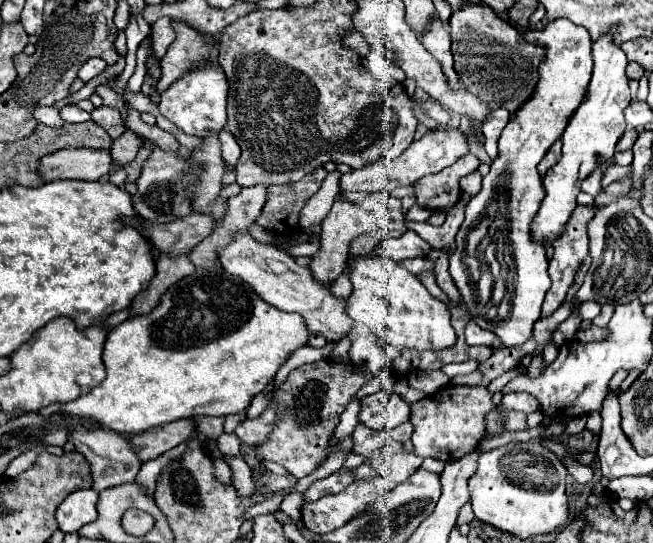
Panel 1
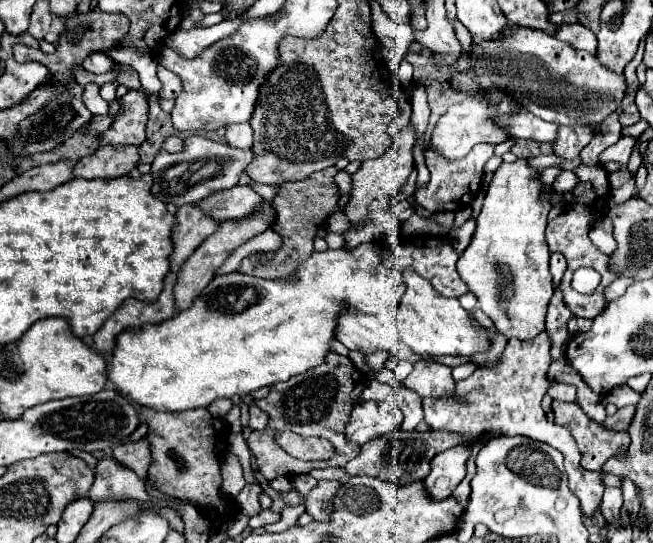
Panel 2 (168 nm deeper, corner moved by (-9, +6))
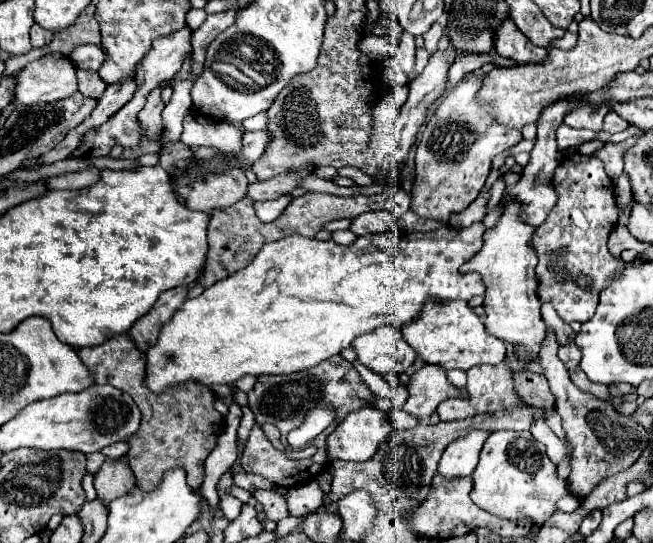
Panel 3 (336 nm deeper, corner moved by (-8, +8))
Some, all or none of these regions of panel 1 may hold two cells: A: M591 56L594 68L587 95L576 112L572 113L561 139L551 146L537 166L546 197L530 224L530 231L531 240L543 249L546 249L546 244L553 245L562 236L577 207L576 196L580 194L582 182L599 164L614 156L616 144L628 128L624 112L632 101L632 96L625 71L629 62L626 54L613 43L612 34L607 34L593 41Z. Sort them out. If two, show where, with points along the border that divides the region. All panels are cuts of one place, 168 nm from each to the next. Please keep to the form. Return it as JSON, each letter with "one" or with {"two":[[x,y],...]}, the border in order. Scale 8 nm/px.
{"A":{"two":[[561,139],[561,155],[544,174],[543,178]]}}

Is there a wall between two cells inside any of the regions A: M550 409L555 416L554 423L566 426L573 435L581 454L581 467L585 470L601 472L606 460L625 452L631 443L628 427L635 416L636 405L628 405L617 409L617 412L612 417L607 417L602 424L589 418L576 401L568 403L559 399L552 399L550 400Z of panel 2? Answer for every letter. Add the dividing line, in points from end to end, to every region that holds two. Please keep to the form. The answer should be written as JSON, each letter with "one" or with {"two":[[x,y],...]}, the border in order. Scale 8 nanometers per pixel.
{"A":{"two":[[602,424],[604,427],[627,431]]}}

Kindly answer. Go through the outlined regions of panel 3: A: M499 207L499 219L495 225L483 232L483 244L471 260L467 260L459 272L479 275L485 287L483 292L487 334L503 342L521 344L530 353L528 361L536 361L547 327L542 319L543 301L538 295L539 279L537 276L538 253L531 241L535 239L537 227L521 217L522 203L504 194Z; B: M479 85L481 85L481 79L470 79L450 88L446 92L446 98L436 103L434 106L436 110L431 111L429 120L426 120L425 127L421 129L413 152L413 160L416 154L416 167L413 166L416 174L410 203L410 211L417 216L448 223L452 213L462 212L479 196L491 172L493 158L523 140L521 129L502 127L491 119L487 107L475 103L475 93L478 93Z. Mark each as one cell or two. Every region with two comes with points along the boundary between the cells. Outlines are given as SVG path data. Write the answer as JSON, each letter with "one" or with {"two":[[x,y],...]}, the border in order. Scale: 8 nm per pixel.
{"A":"one","B":"one"}

